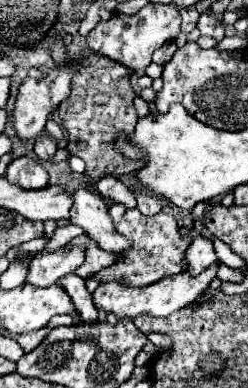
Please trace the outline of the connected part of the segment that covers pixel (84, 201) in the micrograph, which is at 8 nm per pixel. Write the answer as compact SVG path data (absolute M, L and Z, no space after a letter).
M86 189L72 191L70 223L80 225L104 251L122 251L130 247L130 241L116 233L104 199Z

